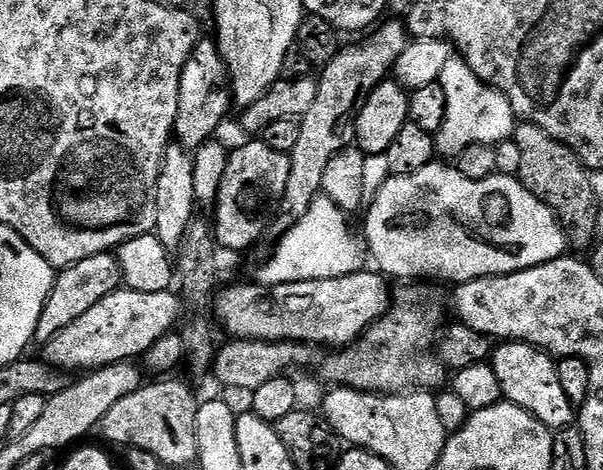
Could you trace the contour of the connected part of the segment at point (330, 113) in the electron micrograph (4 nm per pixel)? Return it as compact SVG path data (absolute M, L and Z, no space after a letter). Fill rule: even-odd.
M388 20L382 24L371 33L373 36L369 40L364 40L361 44L352 44L349 48L348 45L341 47L335 58L329 64L323 65L321 72L324 73L316 80L314 102L298 120L298 142L294 142L294 150L290 153L284 195L278 200L280 213L277 216L275 213L270 220L270 232L273 232L273 237L279 238L290 231L321 195L327 164L332 157L353 143L354 132L350 125L364 97L384 80L389 79L390 73L395 69L397 58L410 43L405 25L401 21L399 24L396 20Z

